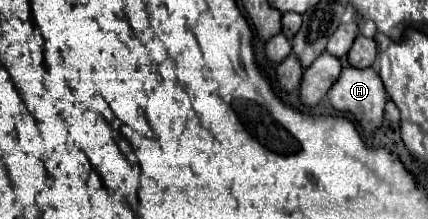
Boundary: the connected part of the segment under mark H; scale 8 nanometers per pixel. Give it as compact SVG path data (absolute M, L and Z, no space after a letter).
M346 66L340 74L340 78L336 80L336 84L332 86L332 90L328 92L330 104L340 110L340 112L352 112L356 116L356 120L362 124L366 134L372 134L380 124L382 124L382 116L384 116L384 104L386 104L386 88L378 76L378 72L374 68L352 68Z

